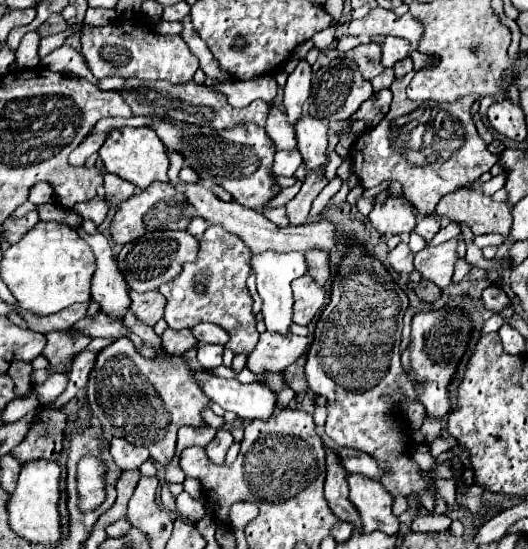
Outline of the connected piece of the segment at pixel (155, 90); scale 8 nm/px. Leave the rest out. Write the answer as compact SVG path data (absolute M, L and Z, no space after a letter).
M128 79L122 89L118 89L122 99L130 105L134 115L160 115L170 117L174 121L192 123L198 127L210 127L210 129L232 129L236 125L254 123L258 127L264 127L266 115L268 115L268 103L254 101L252 105L236 109L226 101L222 93L216 93L204 85L198 85L194 81L188 81L184 85L172 85L166 81L140 81L140 79Z

